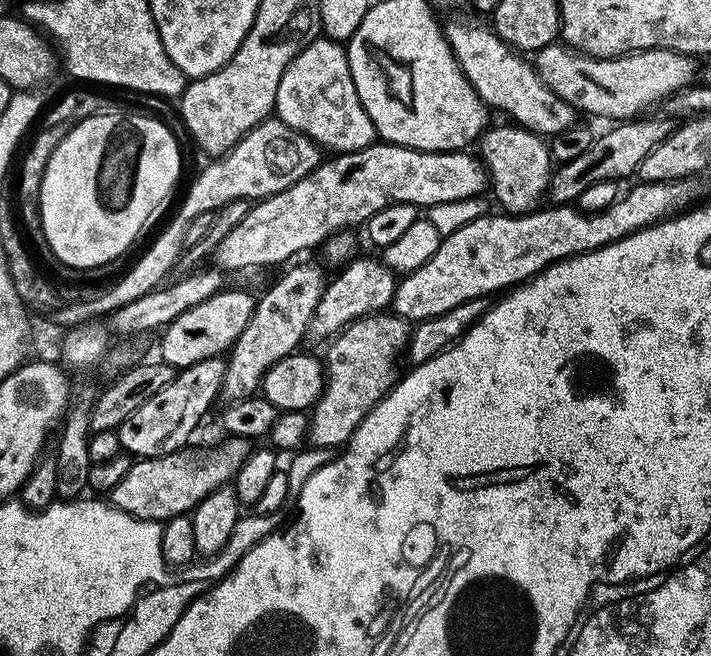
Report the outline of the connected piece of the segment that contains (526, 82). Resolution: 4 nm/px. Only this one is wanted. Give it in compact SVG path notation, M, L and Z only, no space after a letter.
M452 20L443 25L442 31L470 86L474 86L489 109L505 112L508 115L505 117L541 138L553 138L573 125L577 121L578 110L550 91L541 82L535 67L529 61L527 64L521 53L509 48L501 36L497 36L487 23L484 24L475 24L472 20Z

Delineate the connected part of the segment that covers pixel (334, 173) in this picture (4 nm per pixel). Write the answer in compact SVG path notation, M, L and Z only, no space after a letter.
M381 141L374 142L370 147L364 147L360 151L339 153L327 157L316 167L316 169L314 169L314 171L310 171L307 176L301 178L301 180L294 183L294 185L290 185L290 187L280 191L279 193L257 201L246 214L245 218L238 222L238 224L230 230L228 236L222 239L222 242L220 242L211 252L211 265L220 271L230 272L230 270L242 270L254 266L272 266L274 264L280 264L306 248L312 248L316 245L319 247L328 237L339 233L341 230L347 229L344 228L346 226L352 226L354 224L363 225L364 223L367 223L368 219L376 214L378 210L385 209L388 205L413 204L417 208L429 208L441 204L442 202L475 199L476 197L483 195L483 191L487 191L490 184L490 177L483 161L480 160L477 155L472 154L472 156L470 156L468 154L470 153L464 150L459 152L416 151L413 148L398 146L397 144L392 144L388 141Z

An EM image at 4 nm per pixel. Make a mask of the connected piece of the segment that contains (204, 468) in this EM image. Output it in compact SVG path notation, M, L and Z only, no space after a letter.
M225 435L217 448L212 448L196 464L196 456L189 450L177 450L163 456L137 459L126 470L126 478L114 486L110 494L112 507L134 518L163 522L175 516L187 516L193 508L214 490L225 487L246 462L250 451L249 441L241 436Z

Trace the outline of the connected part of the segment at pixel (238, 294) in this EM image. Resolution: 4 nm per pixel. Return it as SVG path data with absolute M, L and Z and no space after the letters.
M230 288L216 292L210 298L206 298L206 302L186 310L186 314L178 314L174 322L166 325L162 332L164 337L160 340L160 354L158 354L161 361L181 370L204 359L210 359L211 356L221 357L231 349L232 344L250 322L257 297L243 292L240 288Z

